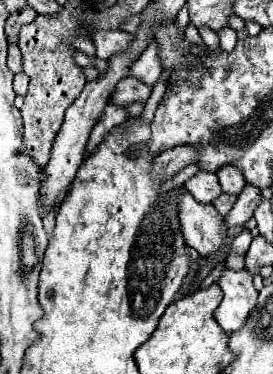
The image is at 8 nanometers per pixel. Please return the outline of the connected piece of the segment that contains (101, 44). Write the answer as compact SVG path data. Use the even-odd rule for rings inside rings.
M93 30L91 34L95 44L95 56L97 58L111 58L113 54L125 52L129 42L133 40L133 34L121 32L121 30Z

